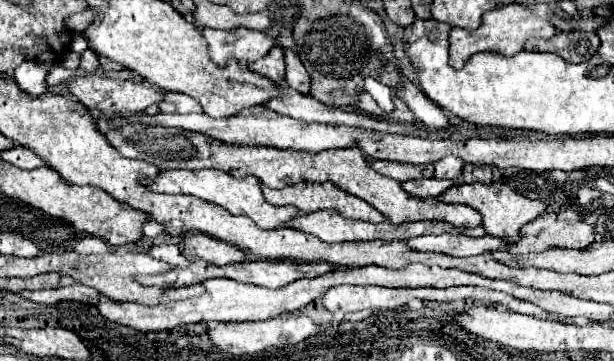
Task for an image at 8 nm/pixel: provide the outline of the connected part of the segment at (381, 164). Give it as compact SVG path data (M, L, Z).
M376 160L372 162L372 168L384 176L396 178L398 182L406 182L406 180L414 180L414 178L432 178L434 166L412 166L412 164L398 164L398 162L384 162L384 160Z

